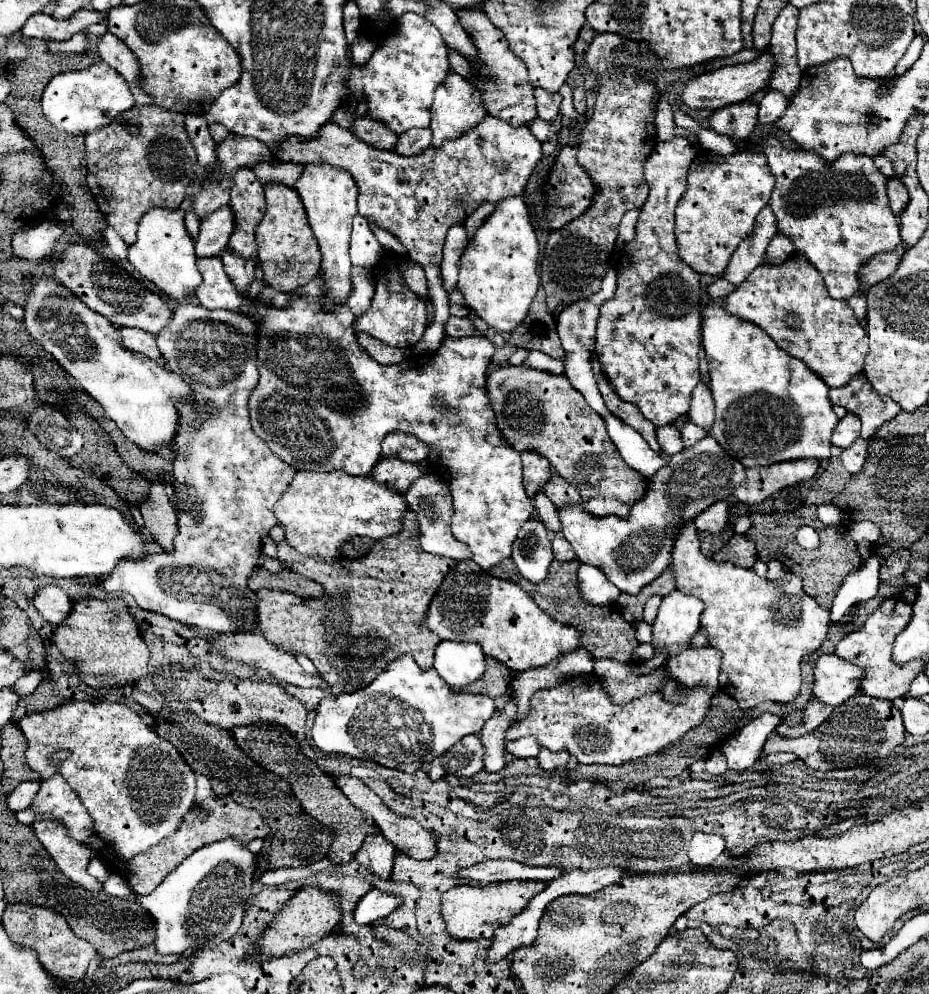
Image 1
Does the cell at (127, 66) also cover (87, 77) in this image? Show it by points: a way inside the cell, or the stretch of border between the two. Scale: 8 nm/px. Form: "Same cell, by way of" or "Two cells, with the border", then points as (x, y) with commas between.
Two cells, with the border (98, 59), (104, 60), (116, 72), (120, 73), (120, 76), (127, 82), (128, 88), (134, 95), (135, 105)

